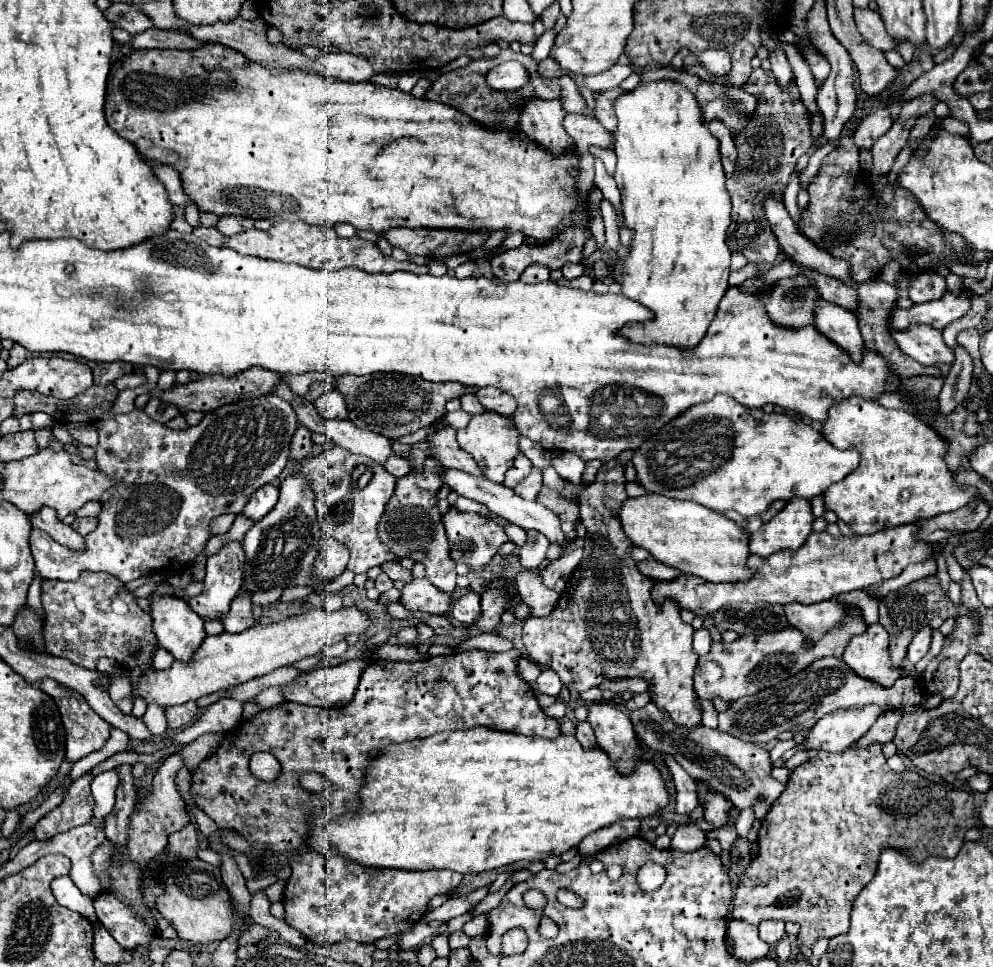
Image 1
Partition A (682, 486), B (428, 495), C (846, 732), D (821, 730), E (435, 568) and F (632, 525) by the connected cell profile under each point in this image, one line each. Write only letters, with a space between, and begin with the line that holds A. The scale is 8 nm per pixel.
A
B E
C D
F

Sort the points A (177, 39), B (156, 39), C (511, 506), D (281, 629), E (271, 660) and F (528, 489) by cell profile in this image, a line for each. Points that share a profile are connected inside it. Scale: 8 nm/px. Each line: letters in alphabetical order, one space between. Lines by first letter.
A B
C
D E
F

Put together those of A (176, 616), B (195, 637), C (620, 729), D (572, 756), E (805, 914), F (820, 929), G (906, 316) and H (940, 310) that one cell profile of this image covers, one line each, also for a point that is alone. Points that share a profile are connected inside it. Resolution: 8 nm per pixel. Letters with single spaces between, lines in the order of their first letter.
A B
C
D
E F
G H

